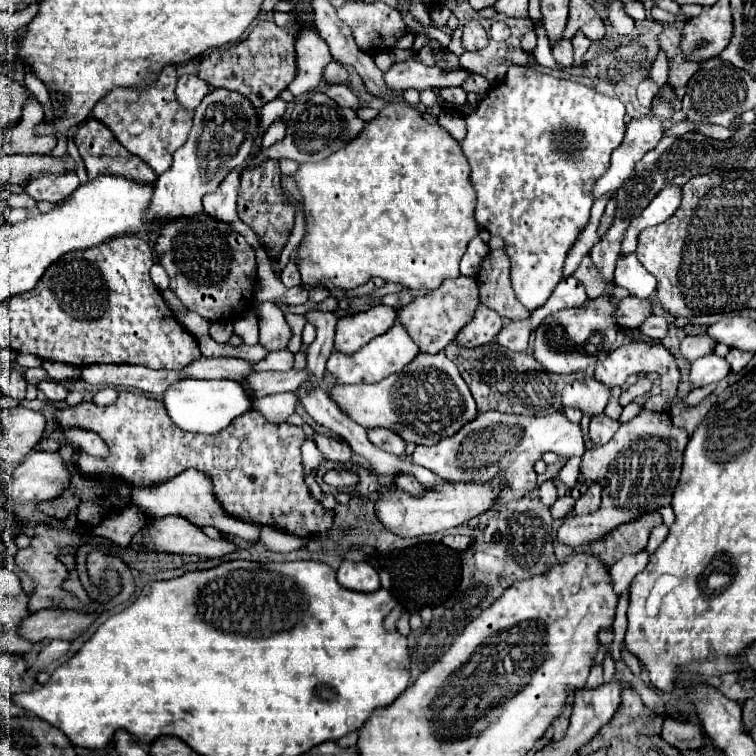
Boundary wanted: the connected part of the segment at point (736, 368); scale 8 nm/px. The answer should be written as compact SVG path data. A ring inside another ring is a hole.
M732 348L730 352L728 352L728 356L726 356L726 360L730 362L730 366L732 366L732 372L740 372L750 360L752 360L752 352L740 352L740 350L736 350L736 348Z

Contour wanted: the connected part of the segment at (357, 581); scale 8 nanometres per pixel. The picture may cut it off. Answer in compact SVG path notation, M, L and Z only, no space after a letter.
M344 560L338 568L338 582L356 592L376 592L380 588L378 572L366 562L350 562Z

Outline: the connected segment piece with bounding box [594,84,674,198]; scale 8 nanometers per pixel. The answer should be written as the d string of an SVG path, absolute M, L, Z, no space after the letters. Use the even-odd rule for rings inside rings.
M664 84L662 88L660 88L660 92L654 96L654 100L652 100L652 108L650 108L650 114L648 116L644 116L644 118L638 118L638 120L630 120L630 124L628 124L628 128L626 128L626 138L624 138L624 142L612 152L612 162L610 162L610 168L608 168L608 172L596 182L596 186L594 186L594 198L600 198L602 194L608 194L608 192L616 192L622 184L624 184L624 180L628 180L630 176L632 176L632 172L634 172L634 166L636 166L636 162L648 152L648 150L654 150L656 148L656 142L660 142L660 138L664 136L664 120L670 120L672 118L672 114L674 114L674 106L664 98L664 88L668 88L668 84Z

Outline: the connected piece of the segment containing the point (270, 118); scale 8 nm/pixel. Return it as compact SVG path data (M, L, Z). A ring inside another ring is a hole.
M276 98L276 100L268 102L268 104L260 110L260 128L258 128L258 132L264 134L264 130L266 130L276 118L280 118L280 116L284 114L284 110L286 110L286 102L284 102L282 98Z

